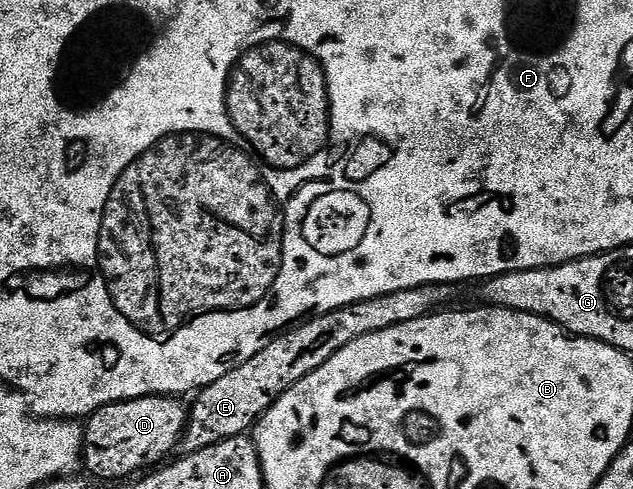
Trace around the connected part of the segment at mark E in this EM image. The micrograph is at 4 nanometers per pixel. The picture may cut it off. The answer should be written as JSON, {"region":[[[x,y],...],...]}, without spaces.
{"region":[[[425,284],[419,288],[396,290],[392,294],[349,304],[335,312],[315,315],[275,335],[266,343],[264,350],[256,354],[256,358],[224,374],[224,378],[212,382],[193,397],[194,408],[192,404],[188,412],[181,451],[186,454],[199,452],[234,436],[247,435],[292,385],[320,370],[320,366],[324,366],[332,354],[344,350],[348,342],[356,342],[356,338],[364,338],[364,334],[380,334],[380,330],[404,326],[404,322],[416,322],[416,318],[445,309],[454,292],[455,289],[448,284]]]}

